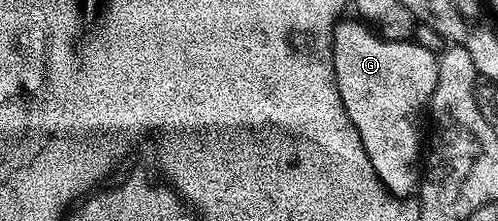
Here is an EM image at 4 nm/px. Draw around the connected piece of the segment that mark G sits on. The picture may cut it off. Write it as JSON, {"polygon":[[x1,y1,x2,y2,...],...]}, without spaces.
{"polygon":[[338,22,333,29,333,68,335,81,339,85,339,97,343,97,343,109,347,109,347,117,351,117,351,125,355,125,359,141,363,141,363,149,367,149,367,157,371,157,371,165,381,184,395,197,410,198,419,187,419,164,423,159,421,114,426,114,437,84,438,56,415,41,396,43,382,39,364,22,345,22]]}

